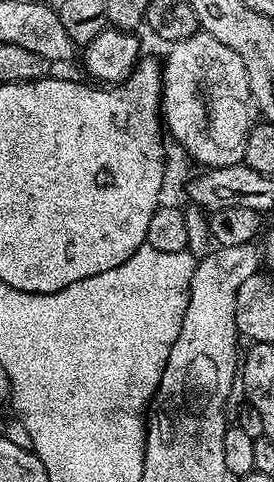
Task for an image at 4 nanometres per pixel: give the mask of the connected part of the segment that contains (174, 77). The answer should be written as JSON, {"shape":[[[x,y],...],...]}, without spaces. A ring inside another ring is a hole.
{"shape":[[[199,32],[169,47],[162,67],[162,109],[165,129],[199,162],[199,167],[237,166],[244,156],[244,140],[256,121],[256,107],[240,56],[215,37]]]}

